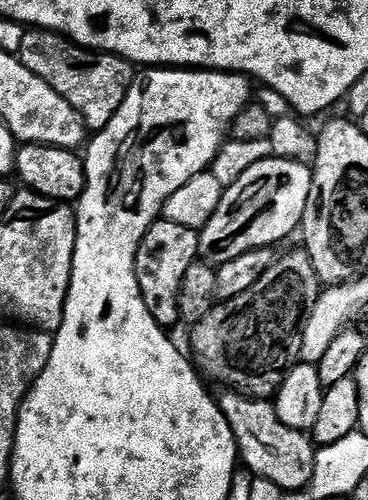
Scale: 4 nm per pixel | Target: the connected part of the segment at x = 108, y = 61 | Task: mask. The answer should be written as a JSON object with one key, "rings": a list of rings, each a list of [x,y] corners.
{"rings":[[[46,28],[26,31],[18,57],[29,71],[41,78],[41,82],[53,86],[53,90],[61,94],[95,134],[113,122],[121,102],[125,102],[131,85],[137,80],[136,69],[125,57],[83,48],[60,32],[49,32]]]}

